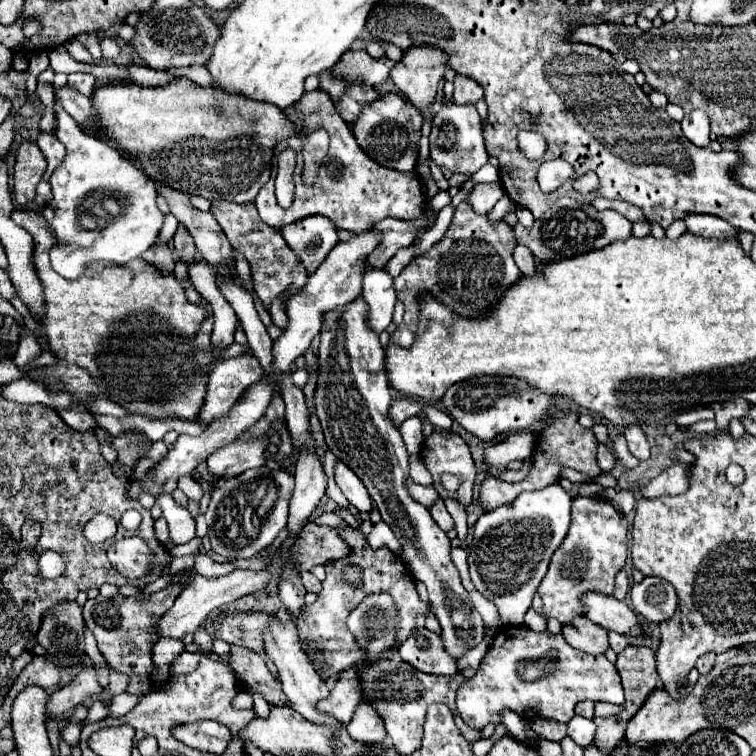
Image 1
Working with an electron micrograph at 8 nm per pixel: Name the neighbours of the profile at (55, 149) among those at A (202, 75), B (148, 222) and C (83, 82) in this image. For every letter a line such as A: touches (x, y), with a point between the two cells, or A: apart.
A: apart
B: touches (59, 160)
C: apart

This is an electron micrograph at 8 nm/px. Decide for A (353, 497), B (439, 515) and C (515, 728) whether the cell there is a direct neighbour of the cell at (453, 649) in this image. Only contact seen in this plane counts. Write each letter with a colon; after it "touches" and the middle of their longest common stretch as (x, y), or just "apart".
A: touches (357, 477)
B: touches (435, 521)
C: apart

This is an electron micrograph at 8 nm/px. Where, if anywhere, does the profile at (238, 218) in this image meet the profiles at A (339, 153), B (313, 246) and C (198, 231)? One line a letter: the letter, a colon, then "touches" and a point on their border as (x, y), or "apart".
A: touches (262, 219)
B: touches (293, 252)
C: touches (221, 229)

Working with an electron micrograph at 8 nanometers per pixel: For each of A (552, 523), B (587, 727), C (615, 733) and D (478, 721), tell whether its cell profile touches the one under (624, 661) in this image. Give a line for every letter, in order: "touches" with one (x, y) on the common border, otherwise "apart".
A: apart
B: apart
C: touches (620, 719)
D: touches (620, 682)

